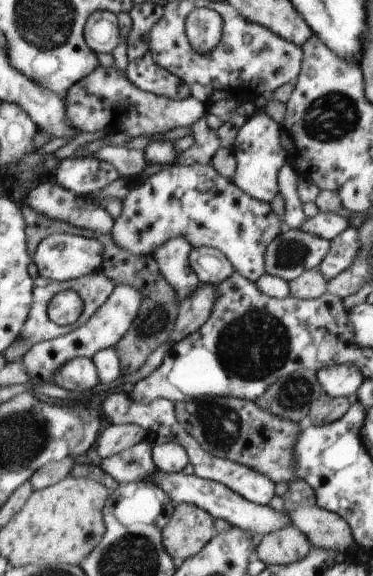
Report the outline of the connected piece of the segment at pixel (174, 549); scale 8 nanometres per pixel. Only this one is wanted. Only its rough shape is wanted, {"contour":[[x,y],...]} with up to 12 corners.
{"contour":[[179,503],[165,549],[189,560],[218,535],[215,517]]}

